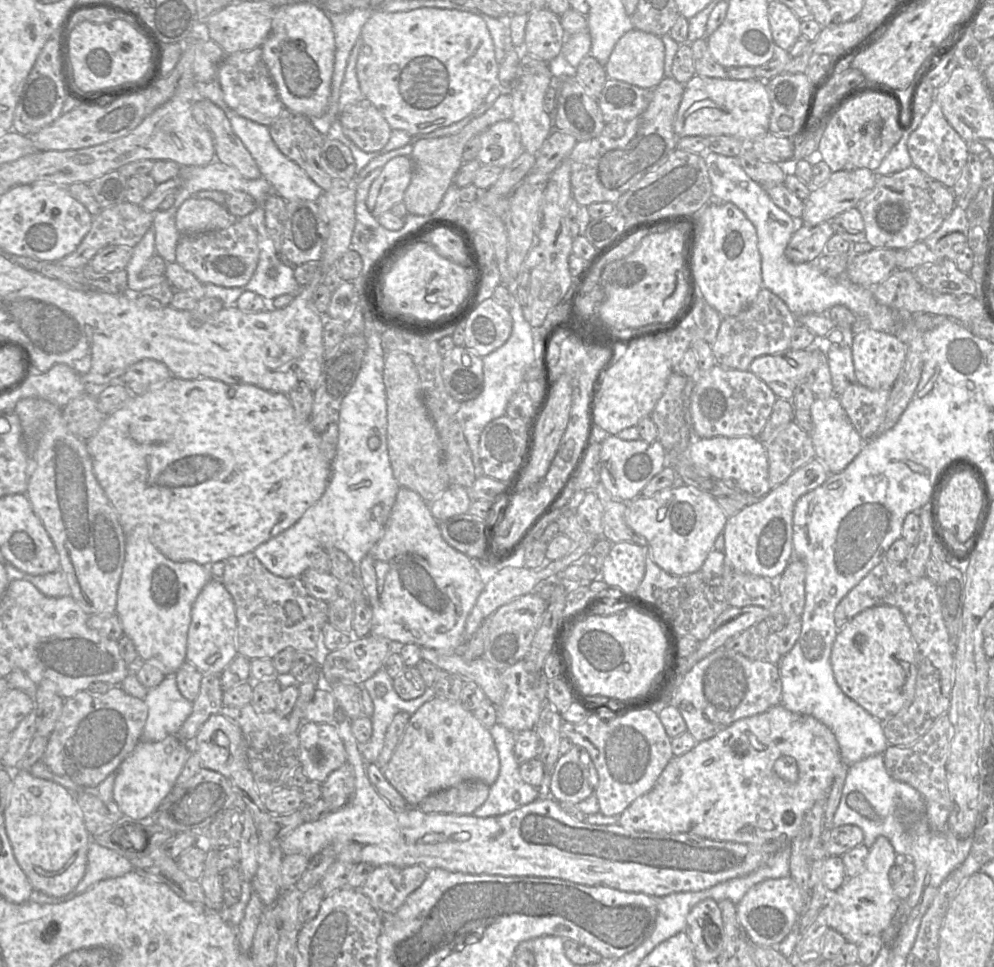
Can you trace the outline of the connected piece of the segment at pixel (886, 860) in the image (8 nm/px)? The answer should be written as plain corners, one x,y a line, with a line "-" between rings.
879,836
869,850
865,863
865,870
845,882
828,897
832,909
828,926
838,931
848,942
858,944
868,936
881,935
895,917
900,902
893,891
888,874
895,864
896,852
890,841

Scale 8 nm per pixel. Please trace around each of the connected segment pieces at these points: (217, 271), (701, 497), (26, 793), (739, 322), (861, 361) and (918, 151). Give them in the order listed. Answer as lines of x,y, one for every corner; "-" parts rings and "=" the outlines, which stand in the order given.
236,220
231,226
202,234
182,234
176,247
176,262
203,284
243,287
252,278
259,260
257,231
=
695,486
666,488
651,497
639,496
625,503
627,525
648,542
652,560
674,576
689,575
702,567
728,520
716,498
=
29,770
13,771
9,799
2,814
14,857
33,889
55,898
71,893
85,874
88,845
93,841
75,795
54,781
33,776
=
762,287
747,308
735,316
722,318
716,340
712,345
716,364
725,368
748,371
755,358
790,349
790,339
797,324
797,317
784,301
=
865,328
849,336
855,376
858,383
873,389
891,389
905,362
907,345
895,335
=
935,99
918,128
909,136
907,148
914,166
949,189
955,185
962,167
967,164
969,153
966,141
948,123

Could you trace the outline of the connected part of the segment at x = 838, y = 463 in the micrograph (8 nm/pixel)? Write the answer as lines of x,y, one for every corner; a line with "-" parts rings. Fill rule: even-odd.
838,395
825,399
816,398
809,411
813,420
813,431
810,436
816,458
825,465
830,474
843,471
860,453
865,442
864,439
851,423

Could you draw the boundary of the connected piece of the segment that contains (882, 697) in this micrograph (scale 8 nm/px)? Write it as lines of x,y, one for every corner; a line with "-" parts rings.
873,606
854,616
838,631
830,663
841,690
881,722
889,720
913,701
916,644
903,613
895,606

